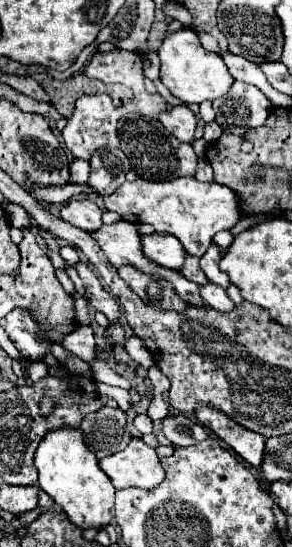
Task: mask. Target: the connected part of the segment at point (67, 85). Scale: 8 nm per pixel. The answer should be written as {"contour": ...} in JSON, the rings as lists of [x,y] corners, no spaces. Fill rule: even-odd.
{"contour":[[[85,74],[71,76],[67,80],[47,80],[43,82],[45,92],[51,96],[53,106],[63,118],[69,118],[73,114],[73,106],[79,96],[83,94],[93,94],[93,92],[105,92],[105,84],[87,78]]]}

